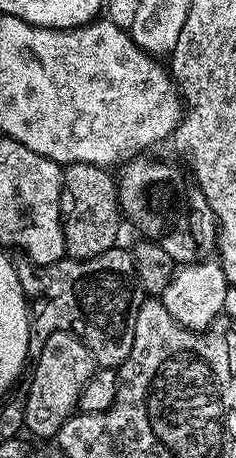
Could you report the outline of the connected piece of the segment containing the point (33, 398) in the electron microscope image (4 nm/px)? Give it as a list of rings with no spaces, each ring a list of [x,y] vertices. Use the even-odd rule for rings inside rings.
[[[59,331],[46,337],[38,351],[38,360],[30,377],[27,407],[24,411],[24,429],[39,438],[54,439],[63,422],[70,419],[78,409],[83,386],[96,372],[97,363],[90,350],[72,331]],[[53,348],[53,352],[49,352]]]

